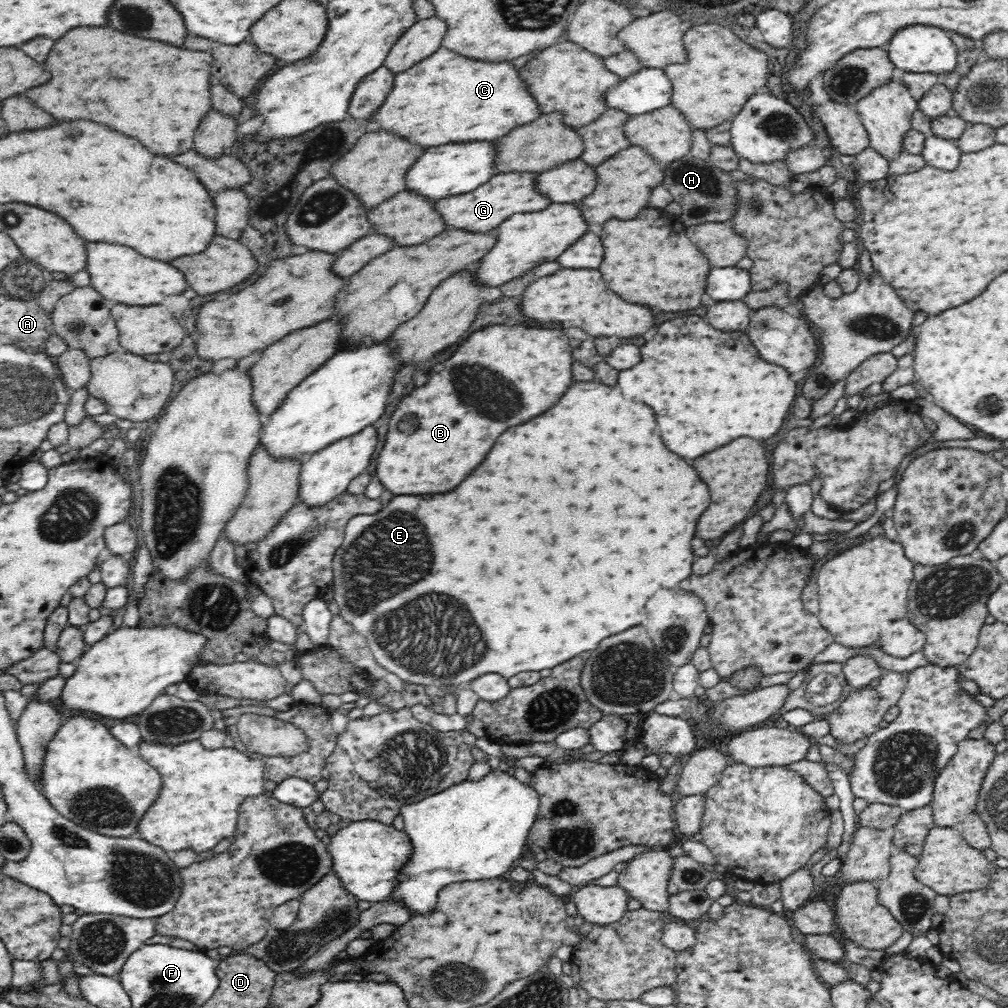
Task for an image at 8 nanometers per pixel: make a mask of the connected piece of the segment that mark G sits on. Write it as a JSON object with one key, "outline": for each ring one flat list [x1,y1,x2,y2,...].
{"outline":[[538,172,498,173,472,192,435,201,435,207,442,213,449,228,465,228,470,232,494,231,512,215,522,212,538,212,553,203,538,190,538,175]]}

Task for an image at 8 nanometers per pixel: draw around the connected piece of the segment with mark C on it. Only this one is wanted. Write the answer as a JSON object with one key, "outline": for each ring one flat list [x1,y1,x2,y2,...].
{"outline":[[440,47,434,54,417,62,412,68,397,73,394,88,386,98,386,104,375,112,370,120,371,130,380,124,382,130,396,132,420,146,440,146,448,142,465,143,474,140,494,140,509,135,516,127,533,123,540,115,538,103,527,84,520,78,520,70,514,62,488,62,462,56,449,48]]}

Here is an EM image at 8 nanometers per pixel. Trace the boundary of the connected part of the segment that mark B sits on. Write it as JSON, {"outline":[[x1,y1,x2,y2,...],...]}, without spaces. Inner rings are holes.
{"outline":[[488,326,484,330,473,332,466,342,456,350,456,354,450,360,444,362,444,366,446,368,440,374,432,376,432,384,414,390,412,396,408,396,404,402,400,402,400,406,396,408,390,419,390,428,388,428,388,434,386,434,386,442,383,443,384,448,380,452,380,456,378,456,376,476,394,494,442,494,442,492,454,490,478,464,484,462,484,458,490,452,490,448,494,446,496,438,506,428,522,424,522,422,526,422,526,420,530,420,534,416,540,416,542,412,550,410,562,398,562,394,572,384,572,346,568,344,568,338,560,330,540,330,540,328,526,328,526,326,514,326,514,328,510,328,510,326],[402,424,404,426,414,426,414,430,412,432,402,430,404,428]]}

